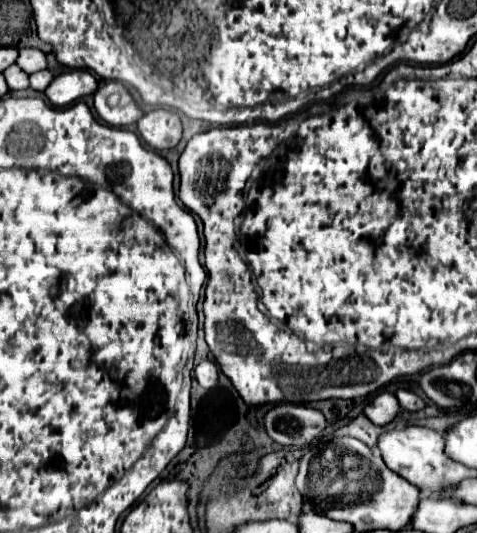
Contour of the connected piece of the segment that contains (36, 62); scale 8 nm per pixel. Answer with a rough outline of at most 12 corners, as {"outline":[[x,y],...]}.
{"outline":[[21,49],[17,65],[31,73],[47,69],[41,49]]}

